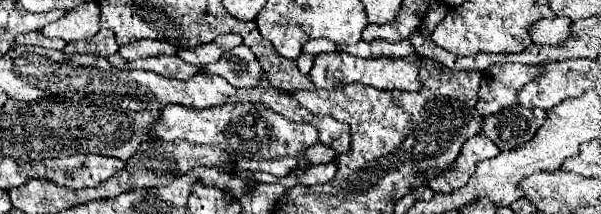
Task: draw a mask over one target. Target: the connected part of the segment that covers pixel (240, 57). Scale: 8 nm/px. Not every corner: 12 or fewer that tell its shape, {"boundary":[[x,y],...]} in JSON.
{"boundary":[[244,44],[228,50],[204,74],[236,88],[260,84],[260,64]]}

